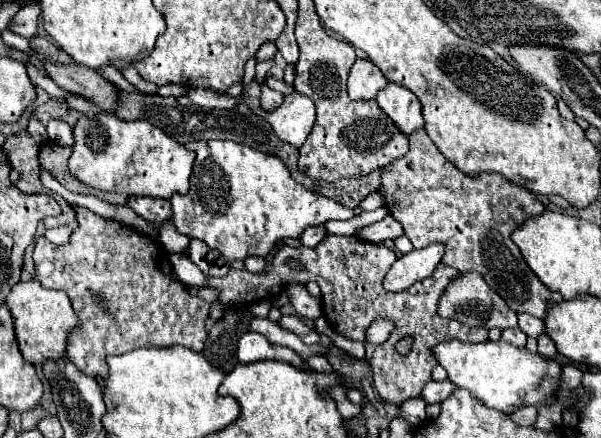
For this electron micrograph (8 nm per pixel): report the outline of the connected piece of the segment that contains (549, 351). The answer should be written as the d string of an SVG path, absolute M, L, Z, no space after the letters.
M543 333L537 341L539 341L539 347L537 347L537 349L539 349L539 353L541 353L543 357L555 357L555 355L557 355L555 343L553 343L553 339L551 339L549 335Z

